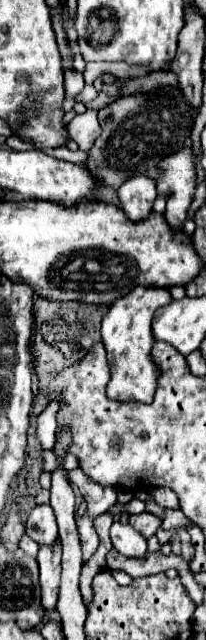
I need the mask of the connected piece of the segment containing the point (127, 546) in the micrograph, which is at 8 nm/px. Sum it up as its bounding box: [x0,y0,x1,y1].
[110,521,146,557]

